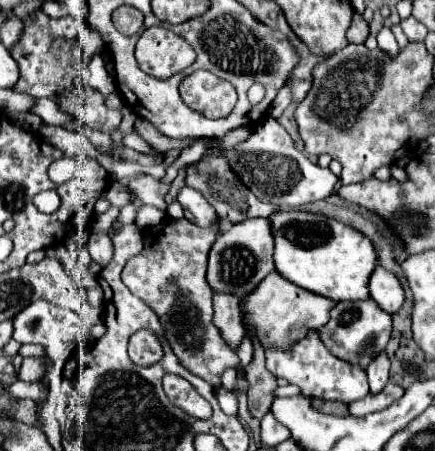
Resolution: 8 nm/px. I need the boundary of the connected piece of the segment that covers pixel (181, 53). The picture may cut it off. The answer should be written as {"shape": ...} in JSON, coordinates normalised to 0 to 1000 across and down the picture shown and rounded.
{"shape":[[[347,60],[333,64],[315,91],[310,131],[329,162],[384,175],[430,153],[448,135],[448,113],[398,69]]]}

